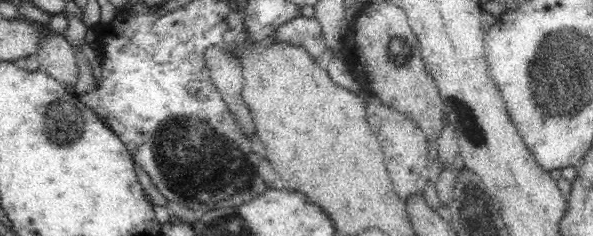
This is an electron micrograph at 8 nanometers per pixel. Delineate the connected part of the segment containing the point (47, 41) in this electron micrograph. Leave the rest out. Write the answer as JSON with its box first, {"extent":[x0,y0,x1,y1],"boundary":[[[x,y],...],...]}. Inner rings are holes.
{"extent":[38,31,79,85],"boundary":[[[53,31],[44,34],[39,52],[38,59],[42,70],[63,85],[77,85],[79,70],[76,54],[63,34]]]}

